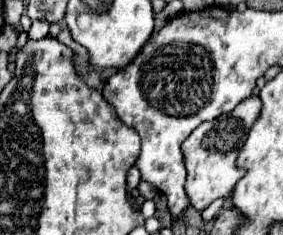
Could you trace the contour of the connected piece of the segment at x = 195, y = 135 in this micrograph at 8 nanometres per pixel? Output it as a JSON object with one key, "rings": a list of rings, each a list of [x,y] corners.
{"rings":[[[244,108],[242,112],[244,122],[240,122],[234,112],[226,114],[218,120],[204,122],[200,124],[182,144],[182,154],[188,170],[188,180],[186,180],[186,194],[196,210],[208,208],[216,198],[220,196],[230,196],[236,182],[244,176],[244,168],[236,166],[238,150],[246,140],[248,126],[250,126],[250,110]]]}

